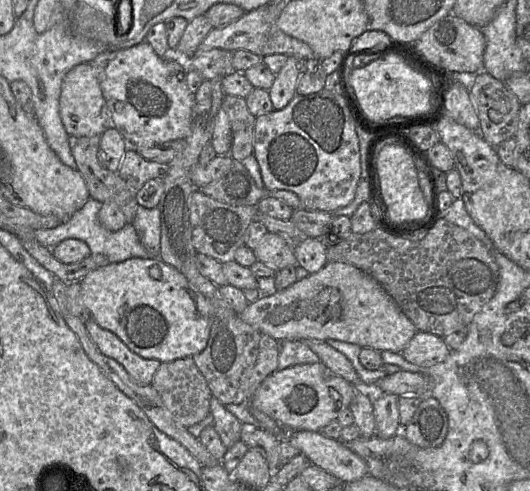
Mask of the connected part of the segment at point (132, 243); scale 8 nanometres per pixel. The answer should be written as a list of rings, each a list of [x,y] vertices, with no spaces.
[[[89,198],[82,209],[74,213],[68,220],[62,222],[59,226],[52,229],[37,229],[34,230],[35,239],[43,246],[52,249],[65,239],[79,239],[85,242],[91,254],[104,255],[110,263],[118,263],[130,258],[150,259],[158,256],[153,256],[141,243],[132,224],[126,224],[118,231],[109,231],[104,228],[99,220],[98,213],[102,203]]]

